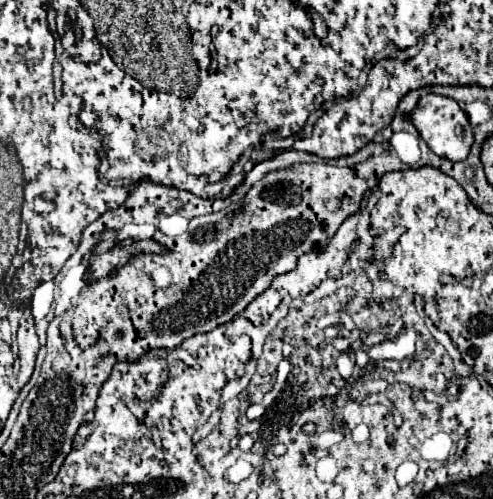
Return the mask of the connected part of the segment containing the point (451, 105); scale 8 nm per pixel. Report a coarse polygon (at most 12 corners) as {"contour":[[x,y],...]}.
{"contour":[[423,96],[411,120],[437,156],[467,158],[473,128],[453,98]]}

